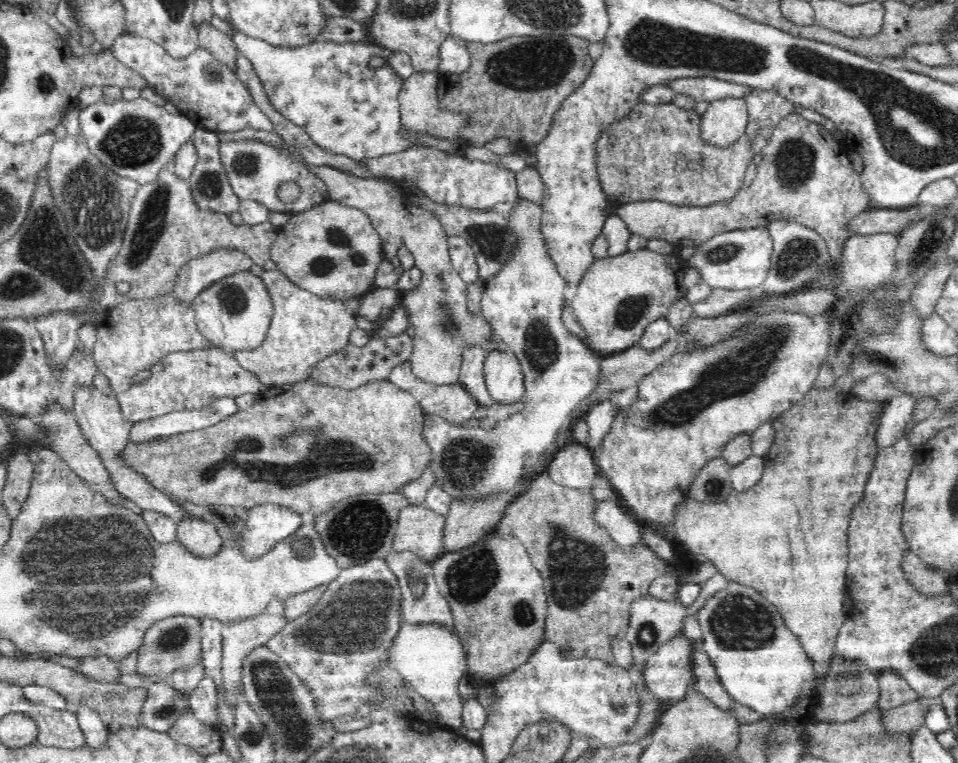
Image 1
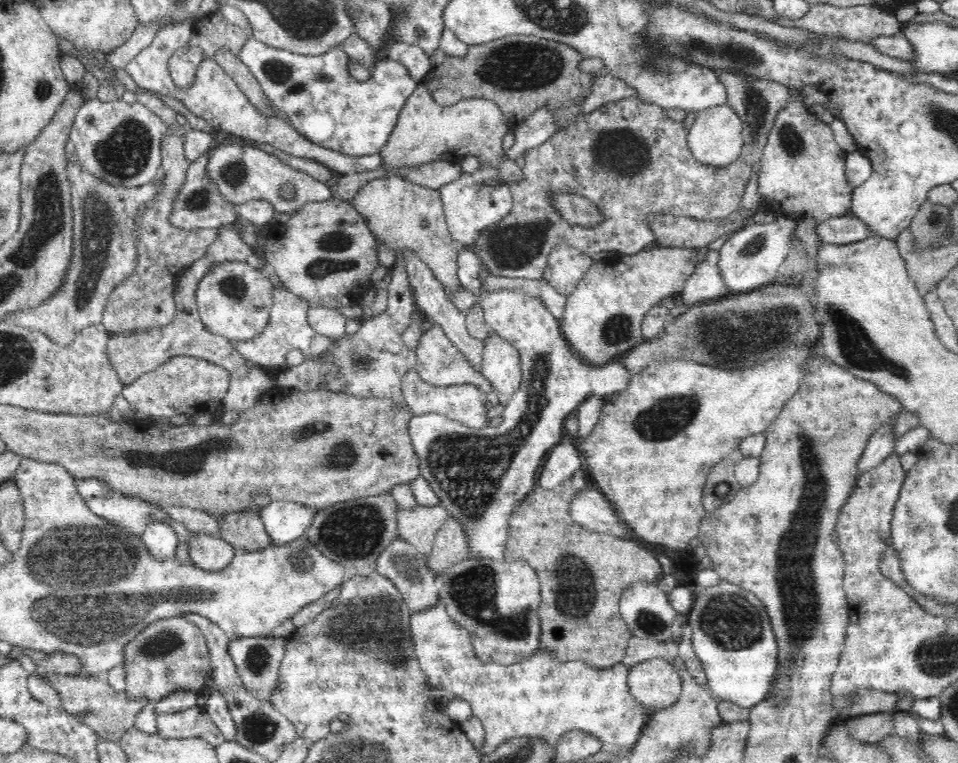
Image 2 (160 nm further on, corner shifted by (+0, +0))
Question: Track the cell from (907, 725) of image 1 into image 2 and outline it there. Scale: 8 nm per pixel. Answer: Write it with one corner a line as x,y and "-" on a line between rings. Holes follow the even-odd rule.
895,712
875,713
849,717
845,722
849,734
861,742
877,743
886,735
894,735
893,714

